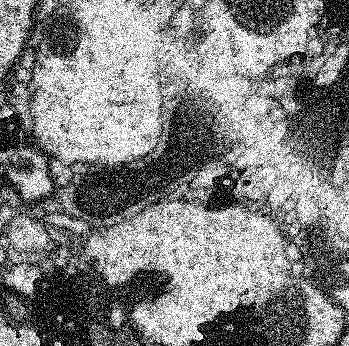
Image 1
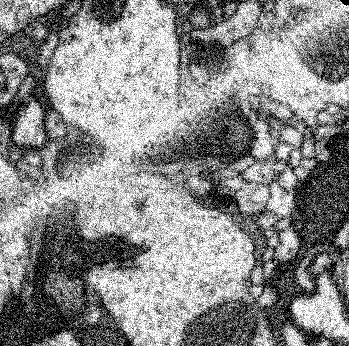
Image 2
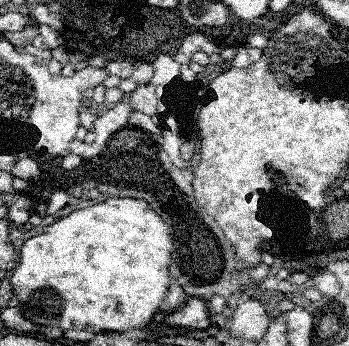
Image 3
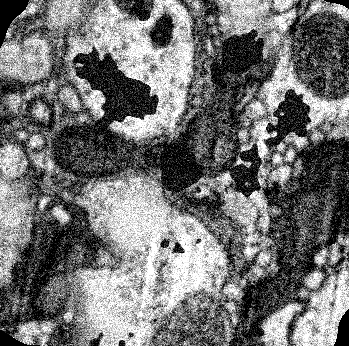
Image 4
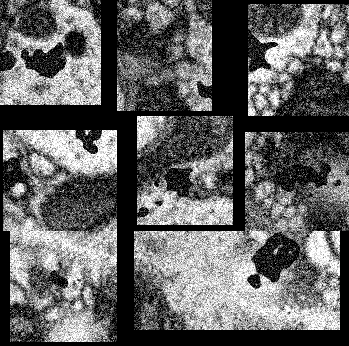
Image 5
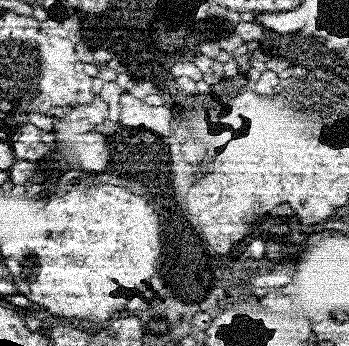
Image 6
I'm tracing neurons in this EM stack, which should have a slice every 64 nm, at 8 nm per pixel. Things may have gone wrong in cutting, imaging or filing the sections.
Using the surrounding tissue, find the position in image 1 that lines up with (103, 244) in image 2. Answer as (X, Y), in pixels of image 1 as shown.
(134, 283)

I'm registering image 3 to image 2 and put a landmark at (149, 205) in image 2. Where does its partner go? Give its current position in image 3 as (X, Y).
(227, 186)

